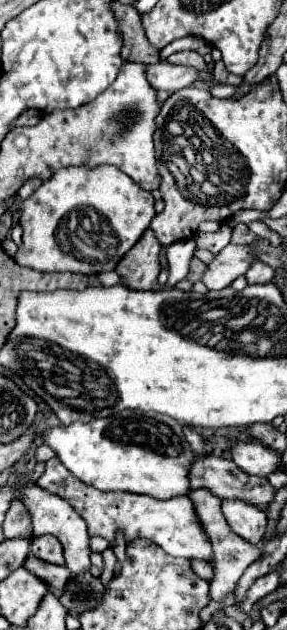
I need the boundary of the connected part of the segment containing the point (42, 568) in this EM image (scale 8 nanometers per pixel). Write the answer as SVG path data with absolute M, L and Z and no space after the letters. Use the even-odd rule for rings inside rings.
M29 556L25 562L25 568L35 574L39 580L43 580L49 588L53 588L55 592L63 592L65 584L71 580L71 572L67 570L67 566L51 566L35 556Z

